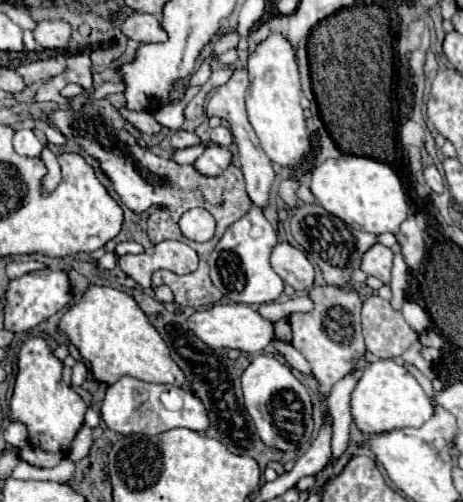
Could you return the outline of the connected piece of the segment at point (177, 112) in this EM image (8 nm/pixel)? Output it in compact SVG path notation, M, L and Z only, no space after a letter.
M200 86L190 87L187 89L186 93L191 94L188 95L185 94L184 99L181 102L170 103L168 105L160 107L153 114L155 120L159 124L169 129L172 130L179 129L185 121L184 109L186 108L190 100L192 100L192 98L194 98L194 96L196 96L196 94L200 91L200 89L201 89Z

